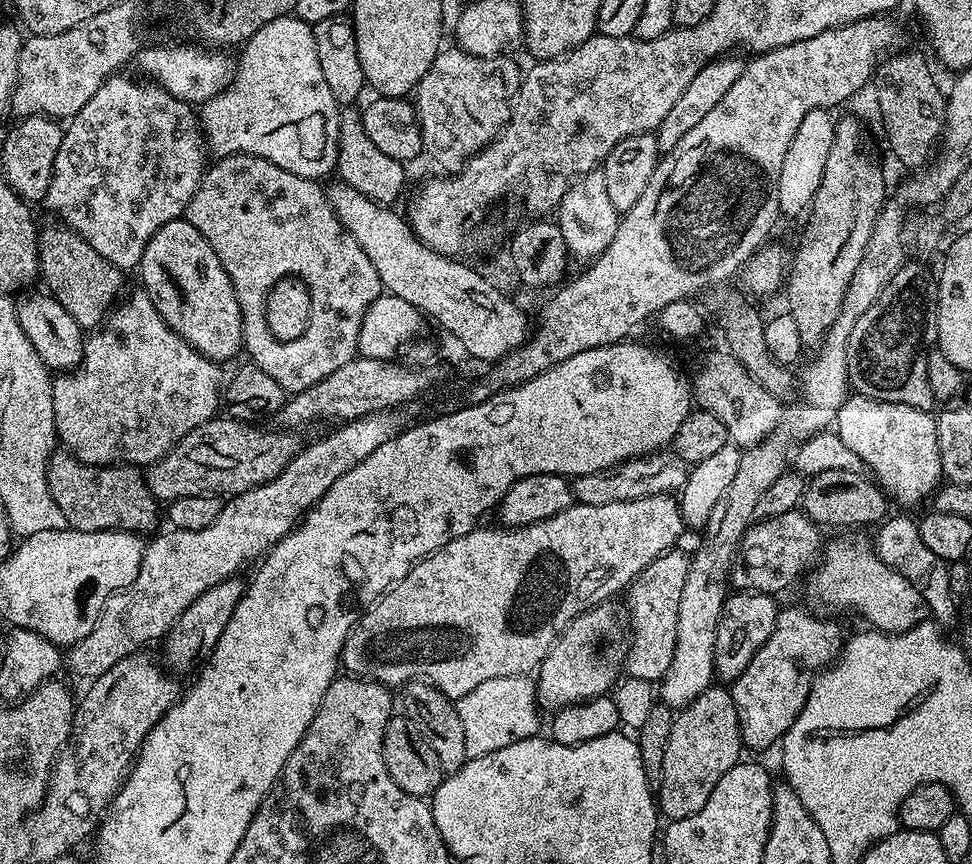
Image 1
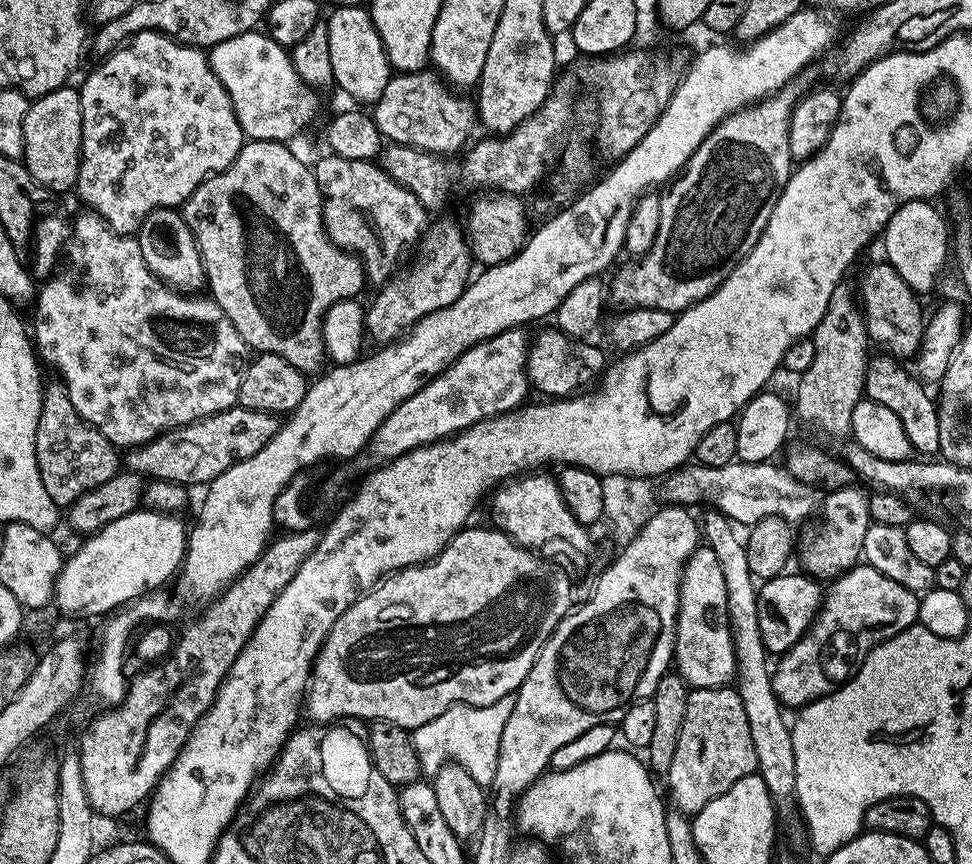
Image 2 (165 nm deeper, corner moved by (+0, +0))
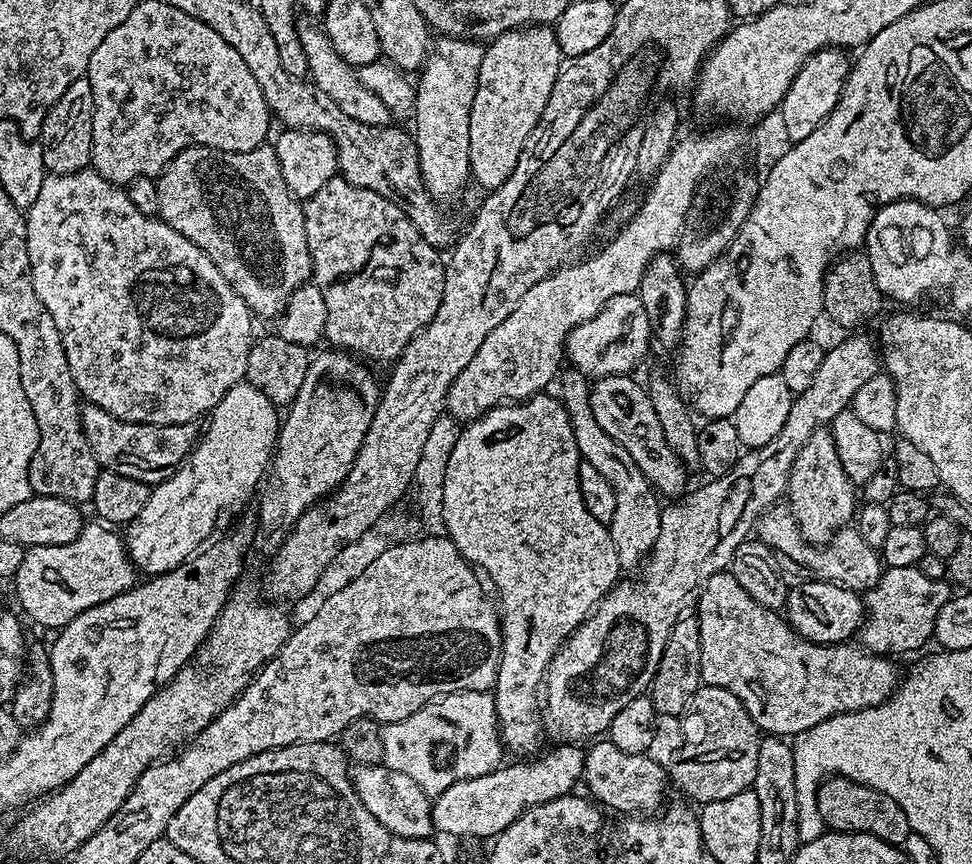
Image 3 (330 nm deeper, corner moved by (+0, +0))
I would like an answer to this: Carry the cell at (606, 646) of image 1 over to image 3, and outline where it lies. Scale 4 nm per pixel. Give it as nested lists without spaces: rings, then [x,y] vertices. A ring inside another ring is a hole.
[[[868,334],[845,336],[848,337],[841,344],[825,351],[822,366],[814,374],[814,382],[810,382],[810,386],[806,386],[806,390],[802,390],[793,399],[790,418],[786,418],[786,426],[778,430],[778,435],[766,442],[766,446],[747,449],[726,474],[709,479],[709,484],[704,484],[701,488],[693,487],[683,498],[669,503],[672,505],[669,508],[667,505],[660,513],[658,542],[654,542],[652,553],[642,565],[640,580],[621,579],[597,604],[596,611],[582,621],[568,636],[565,644],[556,651],[542,685],[542,728],[556,742],[584,742],[580,740],[587,736],[596,738],[607,733],[622,709],[630,706],[634,698],[645,695],[651,689],[652,679],[658,670],[658,662],[662,662],[662,654],[666,650],[672,627],[685,614],[695,609],[696,601],[700,599],[700,591],[704,589],[706,582],[710,582],[714,574],[725,571],[731,565],[738,546],[742,546],[753,535],[760,517],[779,501],[776,500],[779,496],[781,499],[787,493],[790,470],[802,446],[810,442],[814,433],[831,425],[835,416],[845,412],[851,405],[854,394],[858,394],[858,390],[862,390],[862,386],[866,386],[870,378],[877,376],[877,341],[874,339],[868,344],[872,339]]]

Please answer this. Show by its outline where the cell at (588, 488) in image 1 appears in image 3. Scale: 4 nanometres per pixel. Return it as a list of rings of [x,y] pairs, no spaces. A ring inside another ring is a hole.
[[[773,506],[760,517],[758,521],[758,536],[773,552],[779,554],[785,561],[793,560],[804,568],[809,568],[813,577],[830,580],[841,584],[843,588],[853,588],[855,592],[867,593],[880,580],[882,561],[877,549],[866,546],[866,538],[855,526],[845,526],[836,531],[834,538],[823,546],[808,543],[800,533],[800,524],[796,521],[791,507]]]

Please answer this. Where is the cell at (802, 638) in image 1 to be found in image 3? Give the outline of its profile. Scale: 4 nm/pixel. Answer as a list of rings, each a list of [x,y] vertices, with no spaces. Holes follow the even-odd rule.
[[[918,566],[884,568],[878,583],[864,596],[864,623],[858,633],[859,643],[878,656],[918,651],[927,640],[933,639],[932,631],[938,612],[953,595],[947,579],[926,578]]]

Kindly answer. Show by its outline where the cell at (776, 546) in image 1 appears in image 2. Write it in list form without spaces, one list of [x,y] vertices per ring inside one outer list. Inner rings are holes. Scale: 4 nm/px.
[[[856,484],[846,487],[831,489],[822,500],[822,516],[826,518],[825,524],[820,524],[810,529],[802,538],[802,548],[798,550],[798,560],[803,566],[801,568],[807,575],[819,580],[832,580],[841,573],[846,572],[859,563],[863,552],[861,550],[863,539],[866,538],[866,530],[869,529],[871,520],[869,518],[869,493],[863,488],[858,488]]]

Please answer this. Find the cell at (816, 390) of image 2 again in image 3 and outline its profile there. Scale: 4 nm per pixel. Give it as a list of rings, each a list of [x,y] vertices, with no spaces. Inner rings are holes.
[[[831,431],[814,433],[810,442],[802,446],[798,458],[794,458],[786,493],[787,503],[796,515],[804,539],[810,544],[823,546],[834,538],[838,529],[851,525],[858,512],[856,496],[858,500],[857,485],[852,483],[846,470],[842,468],[842,458],[838,458]]]

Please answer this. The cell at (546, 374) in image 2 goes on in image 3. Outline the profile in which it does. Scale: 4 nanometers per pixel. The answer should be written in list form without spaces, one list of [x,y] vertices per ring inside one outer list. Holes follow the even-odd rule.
[[[625,374],[604,376],[595,381],[588,394],[590,410],[598,426],[602,426],[602,430],[606,430],[606,434],[610,434],[610,438],[614,438],[614,442],[623,446],[629,452],[630,458],[638,462],[638,468],[642,470],[642,474],[646,474],[646,478],[661,497],[683,497],[690,488],[689,469],[670,448],[670,442],[666,442],[666,433],[662,430],[662,422],[658,422],[658,414],[654,414],[654,402],[650,402],[647,387],[641,381],[639,384],[632,379],[636,378]]]

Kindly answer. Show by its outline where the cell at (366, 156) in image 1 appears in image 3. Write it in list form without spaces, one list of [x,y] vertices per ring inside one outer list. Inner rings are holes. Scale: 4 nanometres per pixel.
[[[339,174],[330,177],[322,186],[322,190],[318,190],[318,194],[303,201],[303,206],[304,221],[306,222],[306,246],[310,250],[312,259],[312,280],[318,286],[318,290],[322,290],[322,298],[326,301],[328,317],[326,318],[324,340],[332,343],[329,345],[333,349],[343,350],[357,358],[363,358],[365,361],[377,360],[378,363],[385,364],[385,366],[391,365],[400,359],[404,348],[432,321],[438,314],[438,308],[442,306],[445,261],[442,259],[441,253],[434,246],[430,246],[430,242],[426,242],[422,238],[422,234],[416,229],[414,222],[410,222],[403,207],[395,199],[378,194],[374,190],[366,190],[362,186],[354,186]]]

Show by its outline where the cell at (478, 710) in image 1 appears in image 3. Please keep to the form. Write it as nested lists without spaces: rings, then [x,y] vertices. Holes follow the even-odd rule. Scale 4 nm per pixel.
[[[491,691],[451,692],[419,708],[410,718],[385,723],[383,729],[385,766],[414,778],[430,798],[442,795],[456,782],[490,774],[506,756]]]

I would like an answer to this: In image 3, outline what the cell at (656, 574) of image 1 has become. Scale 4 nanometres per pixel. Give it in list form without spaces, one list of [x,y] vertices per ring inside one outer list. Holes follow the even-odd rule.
[[[725,570],[714,574],[714,578],[710,578],[710,582],[706,582],[706,586],[700,591],[700,599],[696,601],[694,615],[700,621],[703,683],[709,688],[725,688],[730,690],[730,694],[737,696],[742,702],[742,706],[746,706],[750,718],[756,723],[761,733],[770,736],[795,738],[806,730],[810,730],[810,726],[818,726],[820,722],[826,722],[826,718],[834,718],[843,712],[857,712],[863,708],[873,708],[879,704],[885,704],[896,690],[898,675],[896,676],[896,668],[891,664],[891,659],[888,656],[878,656],[875,652],[870,652],[867,648],[857,646],[852,642],[845,642],[843,644],[815,644],[806,638],[802,638],[792,629],[791,624],[788,623],[787,619],[777,609],[764,608],[758,602],[754,602],[754,598],[750,598],[750,594],[746,594],[746,590],[742,590],[741,583],[738,582],[738,578],[732,576],[731,571]]]

